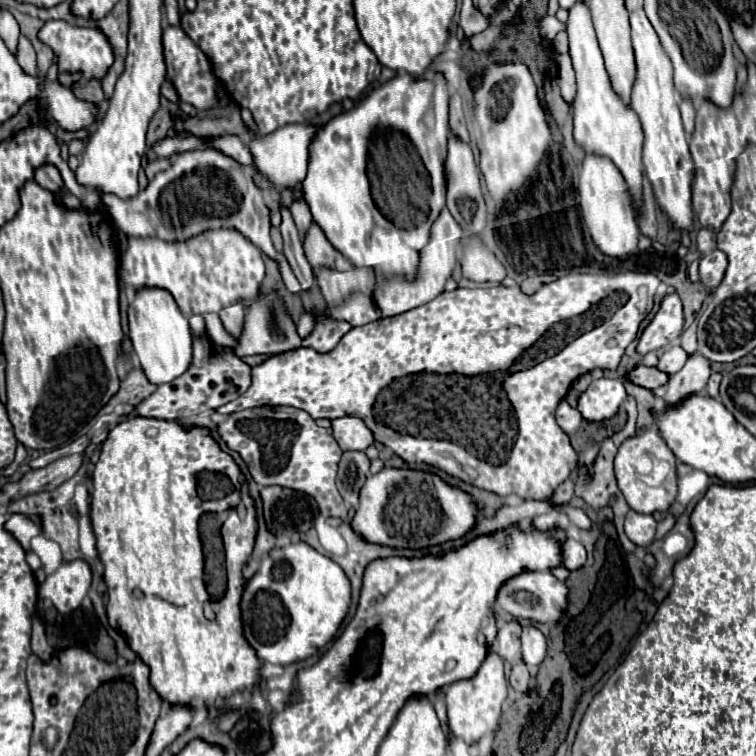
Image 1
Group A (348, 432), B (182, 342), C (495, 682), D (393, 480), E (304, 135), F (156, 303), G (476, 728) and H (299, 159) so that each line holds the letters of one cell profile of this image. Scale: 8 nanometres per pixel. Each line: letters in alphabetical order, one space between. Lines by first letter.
A
B F
C G
D
E H

